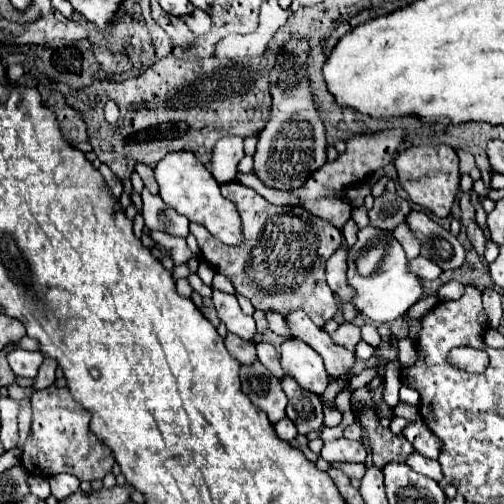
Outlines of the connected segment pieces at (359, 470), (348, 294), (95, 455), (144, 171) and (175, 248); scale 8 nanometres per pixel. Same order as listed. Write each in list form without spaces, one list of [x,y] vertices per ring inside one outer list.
[[[331,463],[330,467],[341,469],[350,479],[361,480],[365,474],[363,463]]]
[[[337,249],[327,259],[327,285],[333,289],[333,293],[339,295],[343,303],[343,317],[345,321],[353,323],[353,319],[359,315],[357,309],[353,309],[353,289],[347,285],[347,251]]]
[[[51,385],[47,389],[33,393],[33,421],[31,421],[31,433],[23,445],[21,465],[31,475],[43,475],[51,477],[57,473],[73,473],[81,481],[93,481],[103,479],[113,463],[113,451],[103,445],[103,441],[89,429],[91,413],[81,407],[79,401],[73,399],[67,387]]]
[[[137,163],[137,165],[135,165],[135,171],[137,171],[139,177],[143,179],[145,187],[147,187],[151,193],[157,193],[157,183],[155,183],[155,177],[153,177],[153,167],[143,165],[143,163]]]
[[[153,231],[151,237],[171,253],[171,259],[173,259],[175,265],[183,265],[191,257],[191,251],[189,251],[185,239],[173,237],[173,235],[167,235],[167,233],[161,233],[161,231]]]

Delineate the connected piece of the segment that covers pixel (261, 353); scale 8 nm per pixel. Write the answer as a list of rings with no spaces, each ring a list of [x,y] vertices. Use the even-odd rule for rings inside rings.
[[[259,343],[257,345],[257,357],[275,377],[279,377],[279,379],[283,377],[283,369],[279,365],[279,353],[271,343]]]

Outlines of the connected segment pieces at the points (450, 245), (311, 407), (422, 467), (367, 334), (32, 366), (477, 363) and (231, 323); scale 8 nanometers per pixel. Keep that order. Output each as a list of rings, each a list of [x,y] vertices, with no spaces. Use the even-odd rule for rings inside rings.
[[[411,211],[407,217],[407,225],[421,239],[423,255],[437,263],[443,271],[457,269],[463,265],[465,249],[459,243],[459,239],[451,235],[447,229],[443,229],[439,223],[435,223],[427,213]]]
[[[285,387],[285,393],[289,397],[289,405],[287,405],[287,417],[295,423],[297,431],[301,435],[307,435],[311,431],[317,431],[321,429],[323,425],[323,407],[321,407],[321,401],[307,393],[307,391],[301,391],[297,387]]]
[[[411,453],[411,457],[407,457],[407,461],[405,461],[405,463],[407,463],[413,471],[423,473],[423,475],[427,475],[427,477],[435,479],[437,483],[441,483],[441,481],[443,481],[441,465],[437,465],[437,461],[431,461],[431,459],[427,459],[427,457],[419,455],[419,453]]]
[[[364,325],[361,327],[362,340],[376,348],[380,341],[380,335],[376,327],[372,325]]]
[[[15,347],[9,355],[7,355],[9,367],[17,377],[29,377],[35,379],[37,377],[37,369],[43,363],[43,355],[39,351],[27,351],[21,347]]]
[[[472,347],[455,348],[449,353],[449,361],[471,373],[482,373],[489,364],[486,352]]]
[[[215,291],[213,305],[217,309],[219,319],[227,325],[229,333],[239,335],[241,339],[253,339],[255,337],[255,321],[253,321],[251,315],[245,315],[241,311],[235,295]]]

